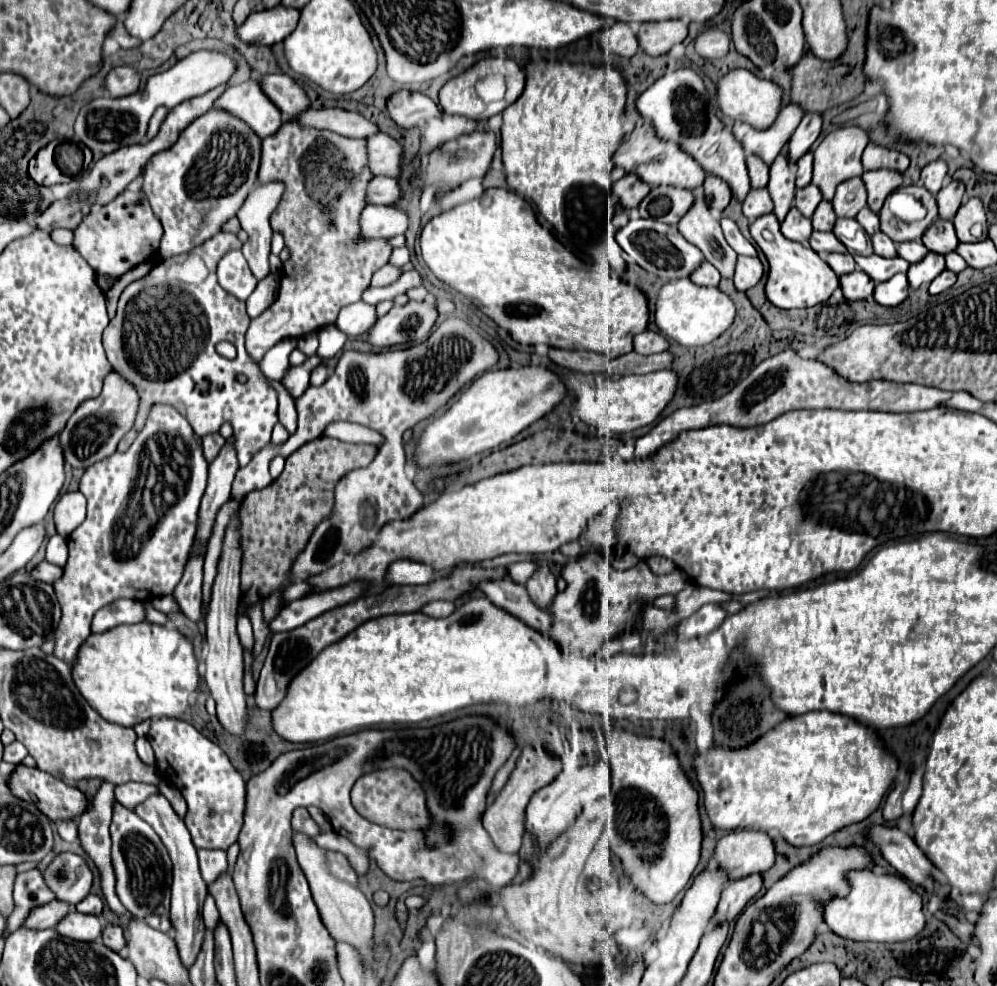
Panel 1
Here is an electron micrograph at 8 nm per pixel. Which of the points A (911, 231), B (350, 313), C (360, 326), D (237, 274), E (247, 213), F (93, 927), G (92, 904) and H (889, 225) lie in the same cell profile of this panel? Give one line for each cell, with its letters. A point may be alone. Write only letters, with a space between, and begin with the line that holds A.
A H
B C
D
E
F
G

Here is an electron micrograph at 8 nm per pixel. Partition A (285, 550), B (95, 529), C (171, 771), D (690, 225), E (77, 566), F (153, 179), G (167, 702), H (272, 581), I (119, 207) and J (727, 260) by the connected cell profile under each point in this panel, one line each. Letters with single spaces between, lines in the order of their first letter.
A H
B E
C
D J
F
G
I

